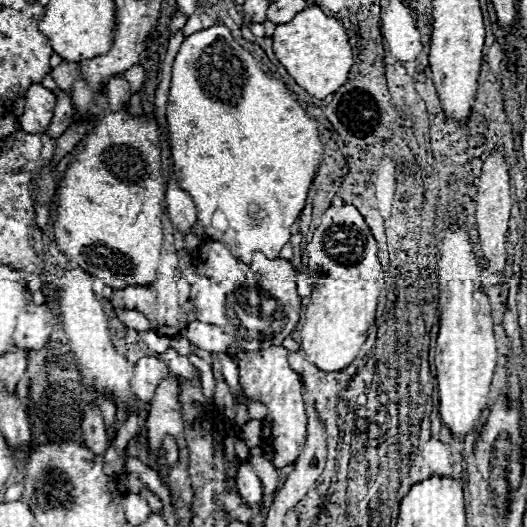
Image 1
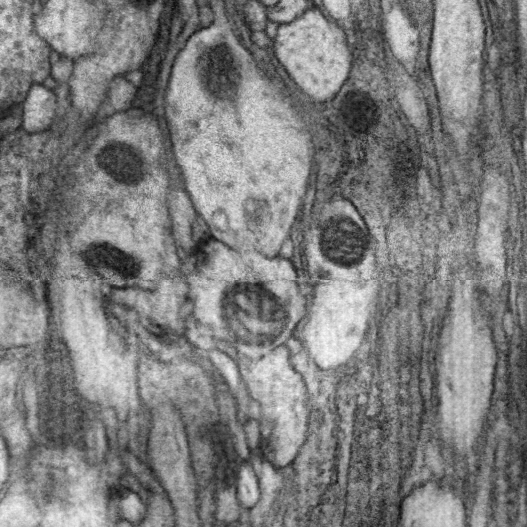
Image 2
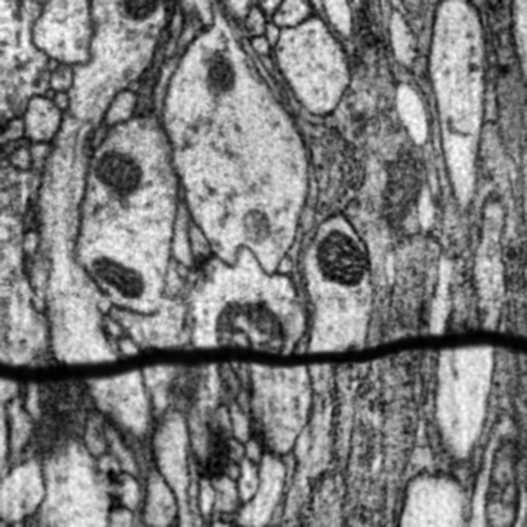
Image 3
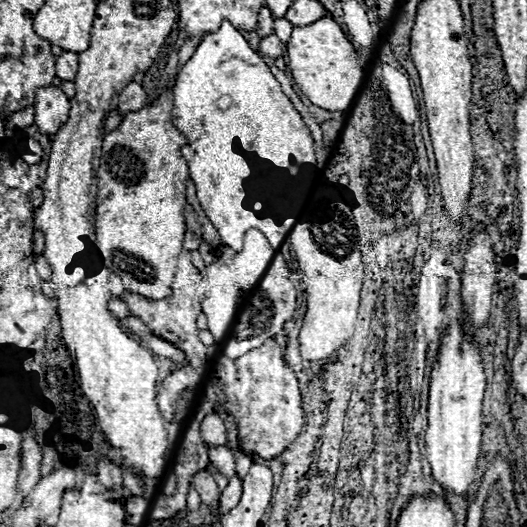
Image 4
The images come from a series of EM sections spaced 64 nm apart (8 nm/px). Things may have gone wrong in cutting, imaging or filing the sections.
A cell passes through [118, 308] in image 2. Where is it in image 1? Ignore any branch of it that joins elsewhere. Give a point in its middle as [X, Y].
[132, 319]

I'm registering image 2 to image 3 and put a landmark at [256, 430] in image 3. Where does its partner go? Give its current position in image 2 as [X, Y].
[256, 443]

